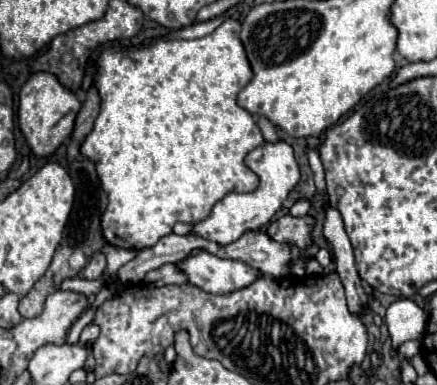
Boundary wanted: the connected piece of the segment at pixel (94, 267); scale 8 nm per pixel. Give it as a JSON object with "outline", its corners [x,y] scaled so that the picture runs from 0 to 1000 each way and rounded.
{"outline":[[[217,655],[217,660],[208,665],[208,675],[204,675],[204,686],[190,696],[190,717],[195,717],[199,727],[217,727],[217,722],[227,722],[227,717],[236,712],[240,691],[245,691],[240,660],[236,660],[236,655]]]}

